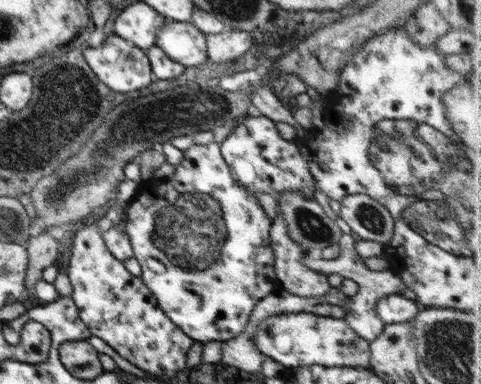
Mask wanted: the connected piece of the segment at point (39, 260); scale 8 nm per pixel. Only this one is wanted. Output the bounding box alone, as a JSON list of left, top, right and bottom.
[25,232,61,305]

